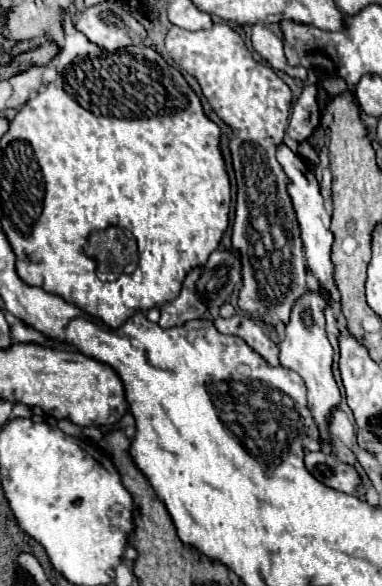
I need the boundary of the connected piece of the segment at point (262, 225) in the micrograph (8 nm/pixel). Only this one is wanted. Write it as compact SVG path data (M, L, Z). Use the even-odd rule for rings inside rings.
M214 23L214 27L206 31L172 27L166 35L166 51L176 65L186 69L200 83L214 113L232 129L228 149L238 183L232 245L242 255L242 289L238 305L256 321L274 325L282 331L294 301L308 289L300 229L290 195L286 193L288 179L276 161L276 147L282 143L288 127L292 91L268 65L252 57L242 37L226 23ZM274 229L282 233L282 239L266 239L266 233L270 235Z

